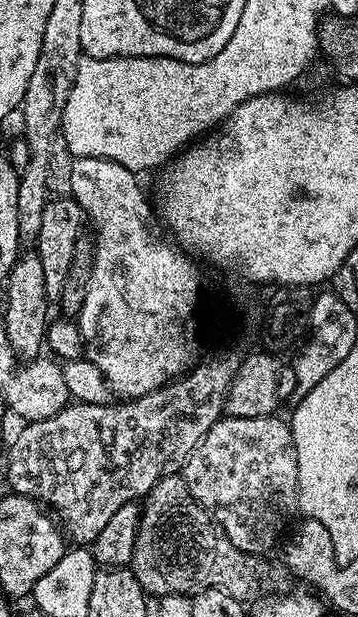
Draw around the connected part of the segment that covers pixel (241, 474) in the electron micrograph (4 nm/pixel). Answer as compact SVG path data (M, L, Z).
M229 416L221 417L218 422L208 429L207 435L199 442L199 446L190 453L190 457L186 460L184 467L184 477L188 484L188 490L192 492L194 499L210 514L210 517L221 526L222 531L228 536L228 540L232 540L232 544L236 544L238 550L242 550L245 554L255 556L265 555L265 550L270 550L280 539L287 533L288 527L291 525L290 517L299 513L298 509L298 461L296 460L296 448L294 447L294 437L290 431L289 421L278 419L278 416L269 418L231 418Z

